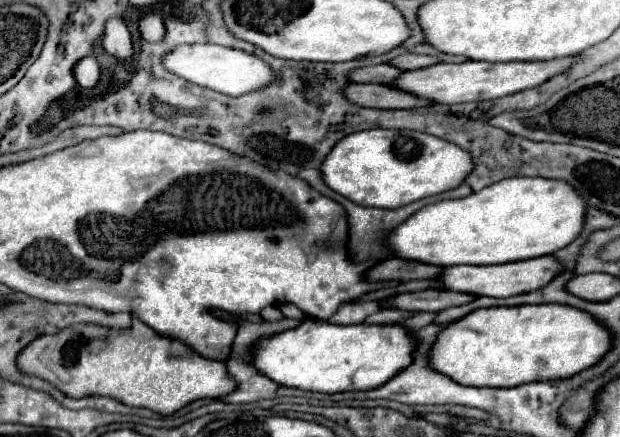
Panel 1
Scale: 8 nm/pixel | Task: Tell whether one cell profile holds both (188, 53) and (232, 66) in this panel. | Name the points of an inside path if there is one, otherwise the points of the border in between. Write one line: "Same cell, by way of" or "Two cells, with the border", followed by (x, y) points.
Same cell, by way of (208, 63)

